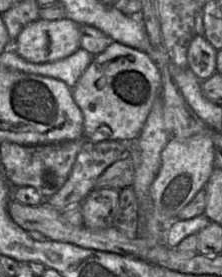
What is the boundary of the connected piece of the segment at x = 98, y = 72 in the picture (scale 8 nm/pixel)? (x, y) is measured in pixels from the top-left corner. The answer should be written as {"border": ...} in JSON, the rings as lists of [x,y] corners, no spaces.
{"border":[[[118,42],[93,57],[72,88],[72,96],[83,114],[84,138],[92,142],[133,141],[141,132],[155,100],[161,95],[161,73],[145,52]]]}

